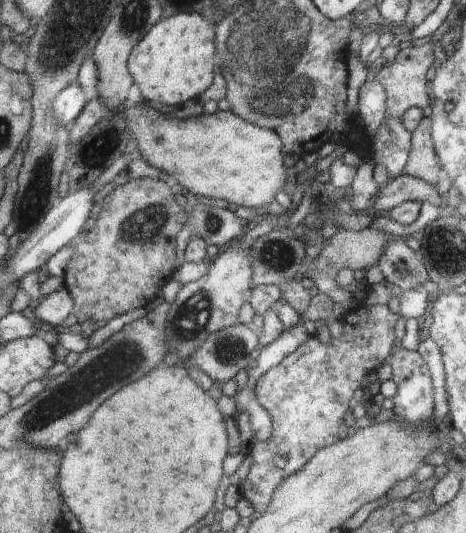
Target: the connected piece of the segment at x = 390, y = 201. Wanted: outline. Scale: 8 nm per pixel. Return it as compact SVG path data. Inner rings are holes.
M409 175L392 177L387 184L380 187L379 196L373 204L372 211L382 211L388 214L391 209L397 208L404 202L427 200L434 206L445 207L444 200L436 189L436 185L429 184L420 178L413 178Z

